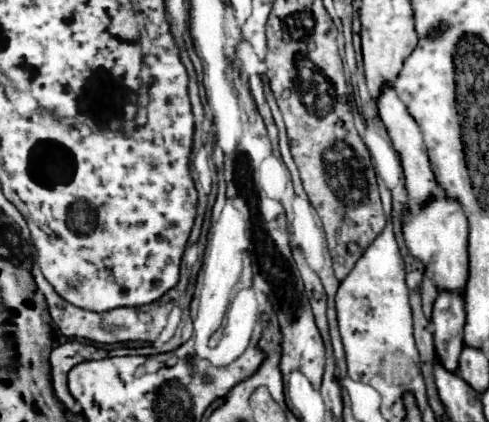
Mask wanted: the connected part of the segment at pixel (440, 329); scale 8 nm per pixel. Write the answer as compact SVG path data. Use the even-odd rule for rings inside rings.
M440 289L434 301L434 349L438 357L442 357L442 365L446 369L458 367L458 353L462 351L464 339L464 293L454 293Z

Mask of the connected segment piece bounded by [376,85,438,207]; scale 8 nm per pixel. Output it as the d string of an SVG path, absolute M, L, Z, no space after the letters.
M384 85L380 95L376 97L376 107L380 113L380 119L384 121L388 135L392 139L394 149L400 153L400 161L402 161L402 169L404 169L404 177L406 177L406 191L408 191L408 205L418 207L424 205L426 201L430 201L430 197L434 197L434 193L438 193L438 185L434 179L434 173L430 169L430 161L428 161L428 153L426 153L426 145L420 133L418 123L414 121L414 117L408 113L406 105L398 99L396 91L390 85Z

